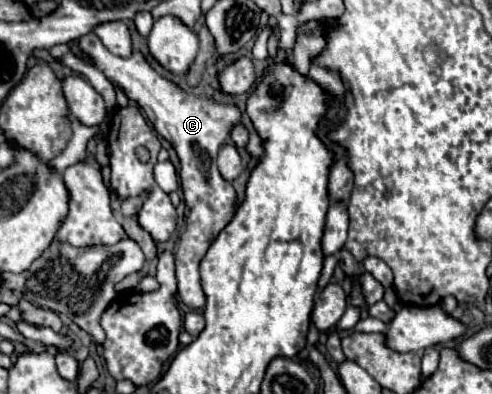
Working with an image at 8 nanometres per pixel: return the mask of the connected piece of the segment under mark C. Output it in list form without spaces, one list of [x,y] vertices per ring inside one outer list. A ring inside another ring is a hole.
[[[87,34],[79,38],[79,48],[89,54],[95,62],[97,68],[105,72],[105,76],[117,84],[127,98],[135,100],[155,126],[155,130],[169,140],[181,160],[181,188],[183,188],[183,198],[185,204],[189,206],[191,214],[187,218],[187,230],[183,232],[179,240],[179,248],[175,254],[175,270],[177,270],[177,282],[179,282],[179,300],[187,304],[189,308],[203,308],[205,306],[205,294],[201,290],[199,282],[199,262],[205,256],[205,252],[211,246],[211,240],[227,226],[227,222],[235,214],[235,190],[233,186],[223,180],[223,176],[217,170],[217,152],[221,144],[225,142],[229,134],[229,126],[237,124],[241,118],[241,112],[237,106],[225,106],[225,104],[215,104],[197,96],[187,94],[183,88],[179,88],[175,82],[163,78],[157,74],[143,52],[135,50],[129,58],[121,58],[111,54],[103,42],[95,34]]]

